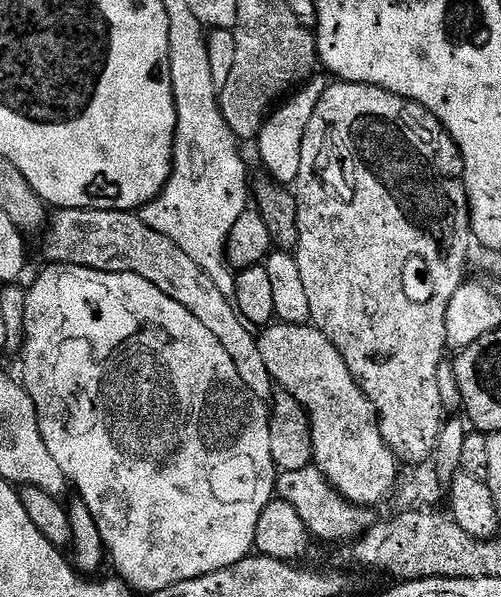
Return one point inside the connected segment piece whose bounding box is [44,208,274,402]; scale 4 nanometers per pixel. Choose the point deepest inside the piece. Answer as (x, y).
(103, 240)

